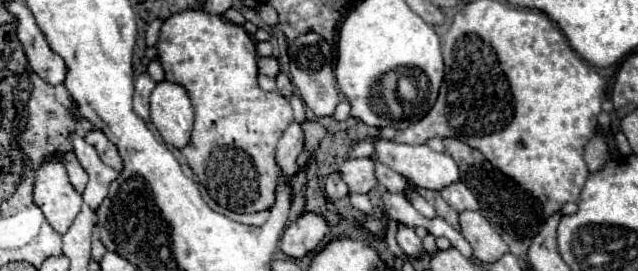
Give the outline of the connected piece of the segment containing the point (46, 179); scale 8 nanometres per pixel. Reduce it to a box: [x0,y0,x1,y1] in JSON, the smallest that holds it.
[34,156,82,234]

